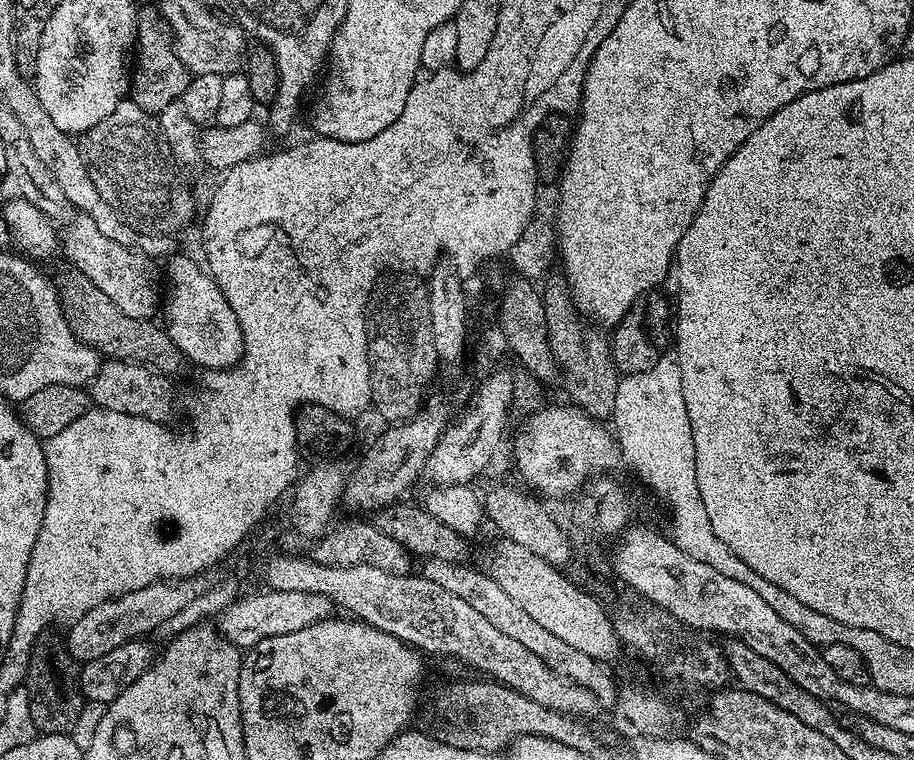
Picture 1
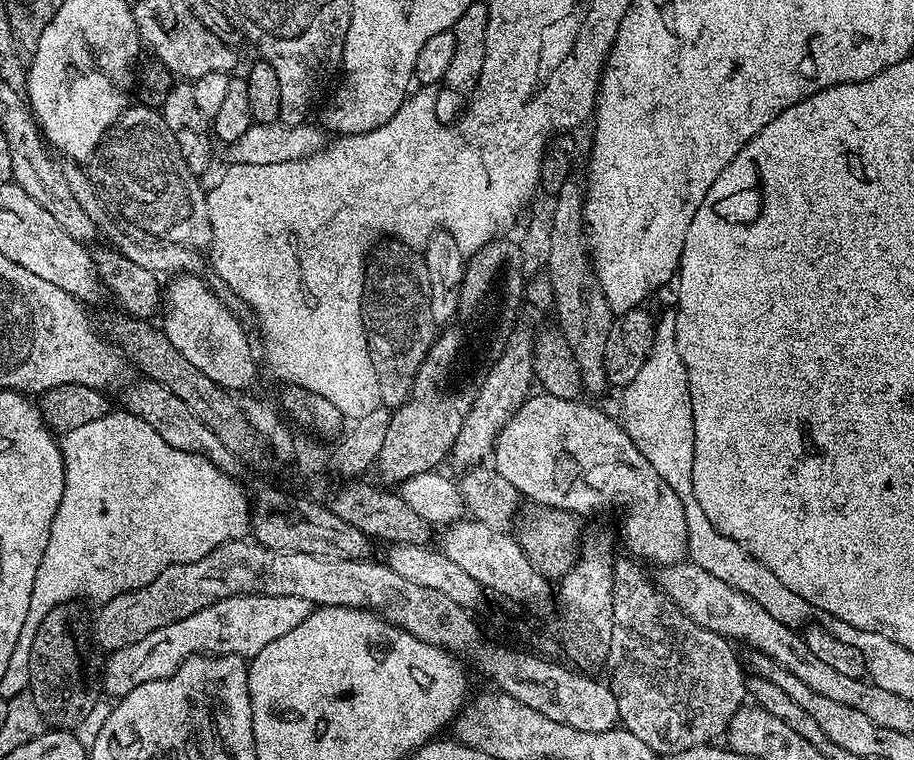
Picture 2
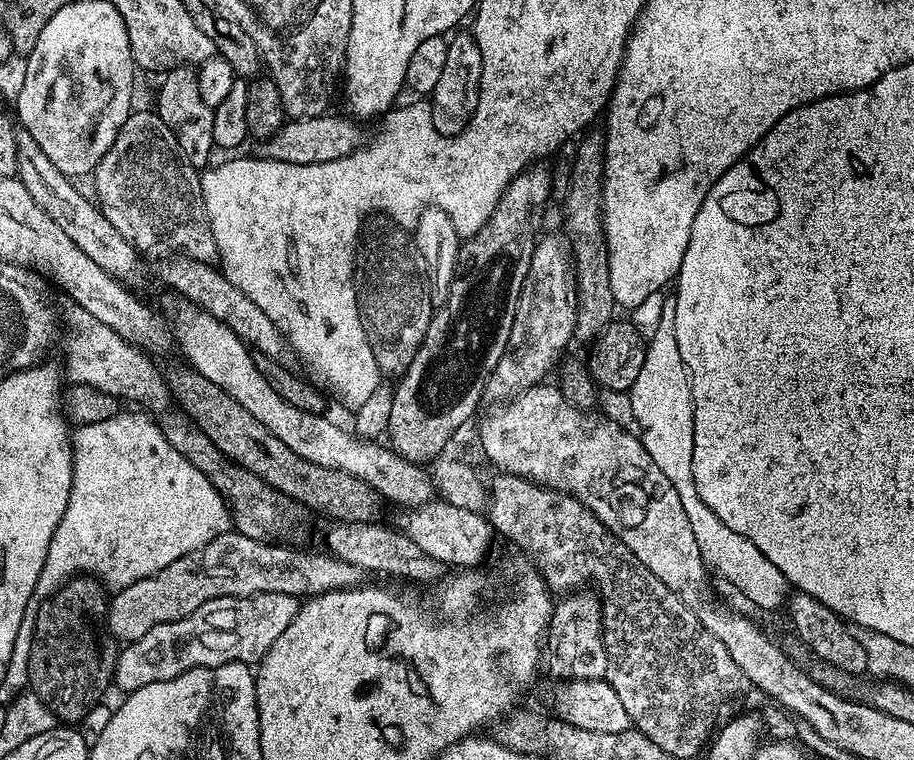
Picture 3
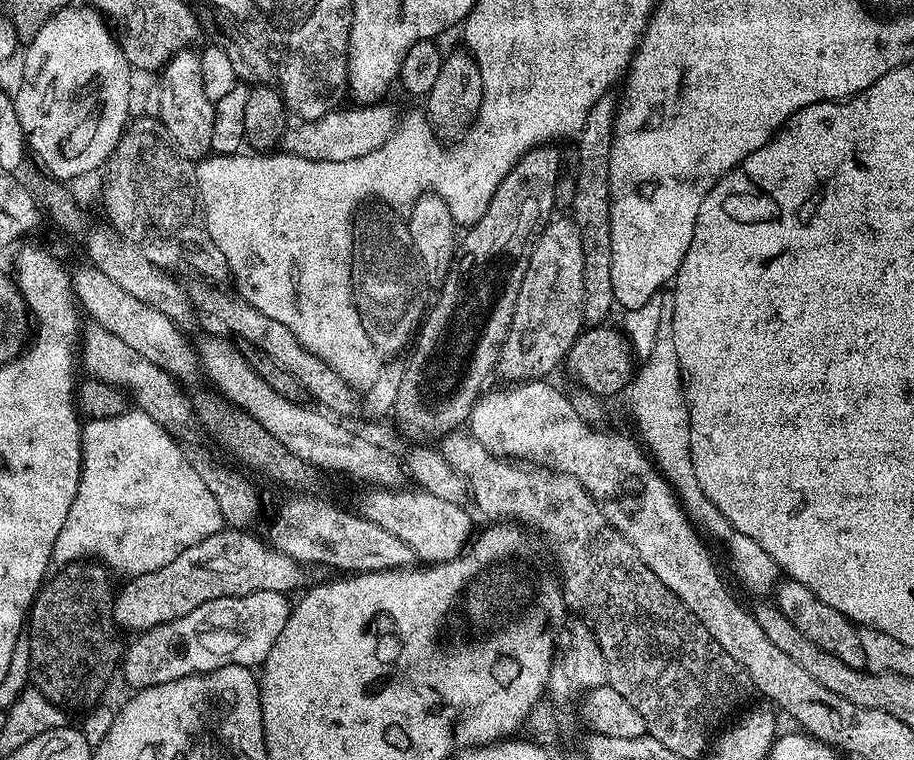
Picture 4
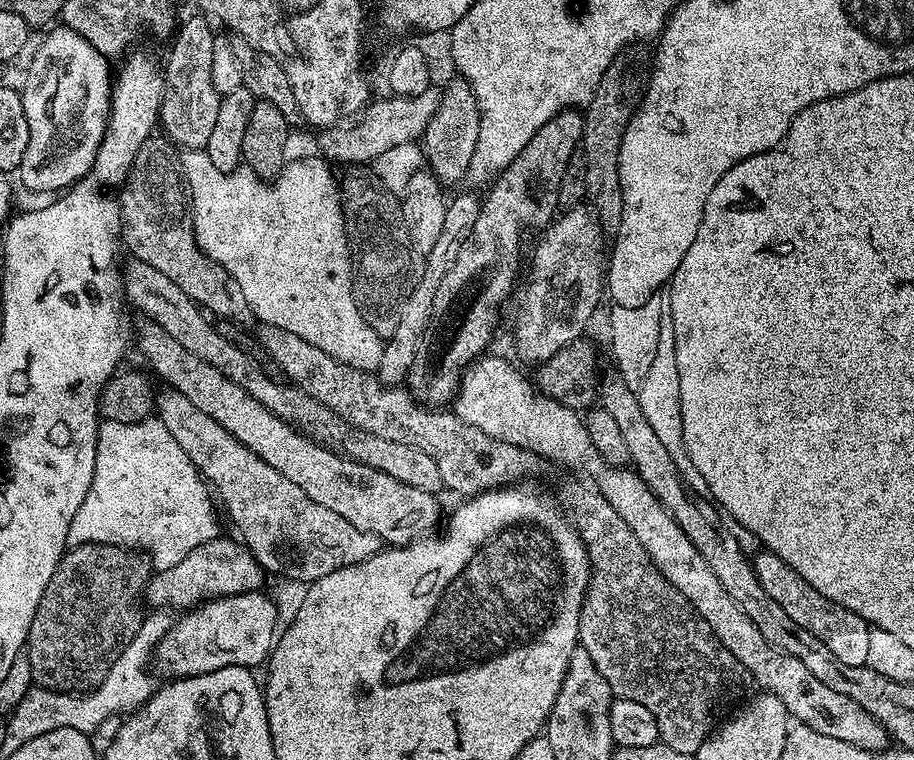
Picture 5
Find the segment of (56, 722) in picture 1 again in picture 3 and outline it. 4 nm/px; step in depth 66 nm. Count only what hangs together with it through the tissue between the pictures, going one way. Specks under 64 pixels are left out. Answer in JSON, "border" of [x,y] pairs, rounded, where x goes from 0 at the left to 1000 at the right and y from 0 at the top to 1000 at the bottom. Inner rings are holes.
{"border":[[[80,758],[65,779],[43,791],[44,801],[35,821],[31,899],[62,949],[74,955],[86,954],[125,895],[129,847],[118,830],[120,789],[113,778],[105,759]]]}

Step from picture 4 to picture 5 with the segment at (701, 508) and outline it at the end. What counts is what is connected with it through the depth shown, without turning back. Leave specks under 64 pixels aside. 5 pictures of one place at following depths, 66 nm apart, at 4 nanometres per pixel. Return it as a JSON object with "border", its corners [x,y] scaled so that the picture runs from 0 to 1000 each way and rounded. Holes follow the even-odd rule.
{"border":[[[726,418],[721,430],[720,461],[717,462],[716,476],[712,478],[711,487],[707,491],[707,497],[702,499],[698,512],[702,545],[707,545],[711,562],[716,564],[716,571],[720,571],[724,587],[733,592],[742,618],[748,625],[748,632],[756,642],[766,645],[770,642],[770,630],[764,618],[755,608],[751,597],[751,587],[746,576],[746,534],[744,533],[744,520],[742,518],[742,471],[737,466],[737,434],[734,421]]]}

